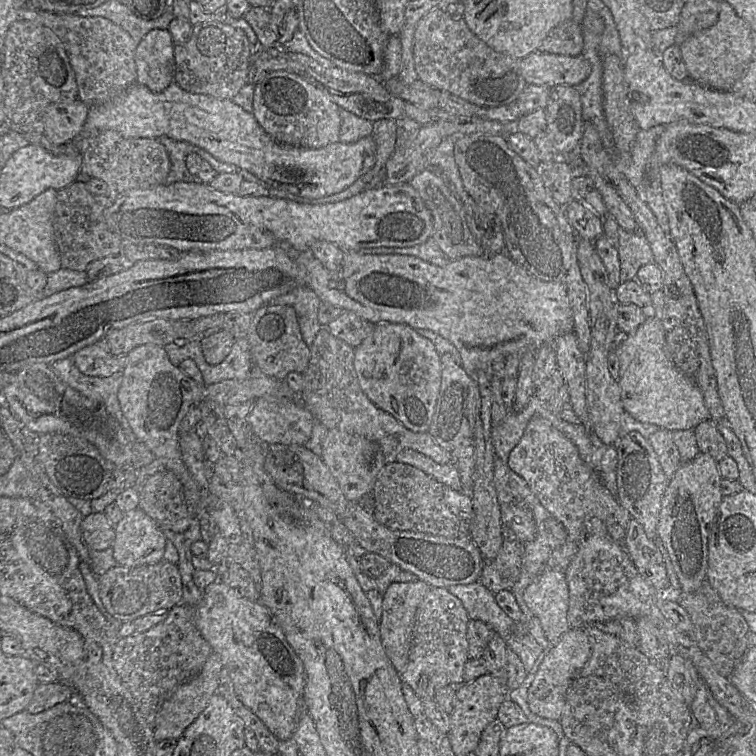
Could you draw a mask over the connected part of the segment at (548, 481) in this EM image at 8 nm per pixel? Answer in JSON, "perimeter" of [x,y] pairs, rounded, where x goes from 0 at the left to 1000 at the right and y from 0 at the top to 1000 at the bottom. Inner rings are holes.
{"perimeter":[[[705,550],[698,558],[684,589],[675,597],[672,618],[697,639],[714,667],[743,693],[750,710],[765,721],[778,708],[804,708],[821,718],[825,680],[815,659],[796,640],[791,628],[767,604],[762,590],[728,558],[714,550]]]}

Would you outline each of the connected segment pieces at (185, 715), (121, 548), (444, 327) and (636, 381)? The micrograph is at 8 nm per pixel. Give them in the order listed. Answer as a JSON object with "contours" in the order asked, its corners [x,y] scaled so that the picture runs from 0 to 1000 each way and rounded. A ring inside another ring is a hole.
{"contours":[[[[279,864],[265,890],[250,902],[238,906],[216,930],[204,954],[204,978],[212,981],[221,978],[235,979],[242,968],[272,937],[278,923],[286,918],[294,877],[286,864]]],[[[183,672],[165,677],[151,697],[152,712],[146,725],[156,749],[176,750],[204,746],[216,739],[220,712],[210,696]]],[[[448,329],[440,337],[433,337],[431,353],[419,351],[406,357],[411,393],[438,406],[464,411],[488,427],[517,426],[569,437],[604,462],[610,485],[623,499],[653,475],[688,468],[698,459],[712,459],[758,439],[758,417],[746,378],[701,364],[664,335],[614,339],[581,352],[553,340],[476,336]]],[[[866,419],[854,421],[837,440],[816,442],[812,447],[812,485],[810,500],[820,515],[823,541],[837,553],[878,567],[918,567],[939,548],[931,534],[927,517],[919,505],[901,491],[889,478],[882,462],[880,437]]]]}

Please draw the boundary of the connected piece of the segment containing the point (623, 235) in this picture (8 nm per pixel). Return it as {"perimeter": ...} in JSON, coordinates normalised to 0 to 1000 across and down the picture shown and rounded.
{"perimeter":[[[816,303],[813,328],[820,347],[820,374],[840,369],[844,356],[864,347],[864,336],[858,321],[847,303],[832,307]]]}

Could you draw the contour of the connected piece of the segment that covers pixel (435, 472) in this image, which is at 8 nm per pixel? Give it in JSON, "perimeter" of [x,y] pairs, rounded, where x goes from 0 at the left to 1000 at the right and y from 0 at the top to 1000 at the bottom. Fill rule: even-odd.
{"perimeter":[[[533,594],[522,601],[509,601],[509,611],[524,611],[544,615],[566,630],[571,631],[589,644],[595,644],[610,651],[607,628],[604,622],[597,615],[582,615],[560,601],[544,594]]]}

